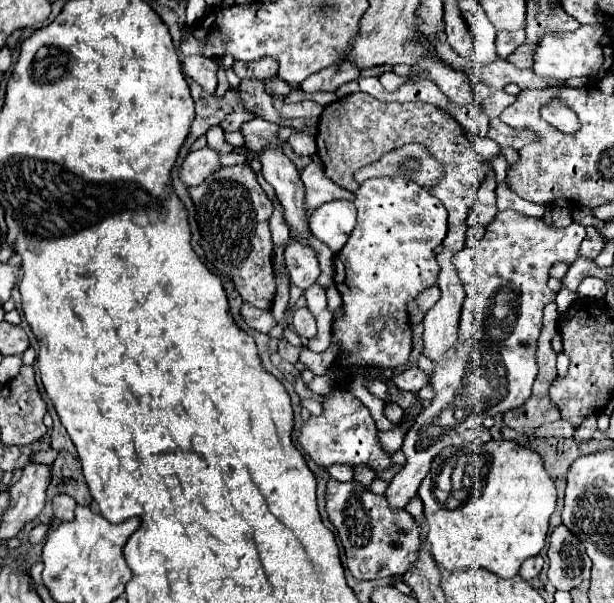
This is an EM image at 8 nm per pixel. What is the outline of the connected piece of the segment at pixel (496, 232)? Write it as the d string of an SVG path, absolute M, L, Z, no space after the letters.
M509 209L497 213L475 247L465 247L453 257L465 289L459 339L433 365L431 387L435 397L405 433L401 451L407 463L391 479L385 493L395 509L403 509L417 495L433 457L449 447L455 435L481 427L485 417L523 405L531 395L531 385L537 375L535 351L543 307L555 301L555 291L547 287L549 269L557 261L573 263L583 237L585 227L579 223L555 229L543 219L525 217Z

